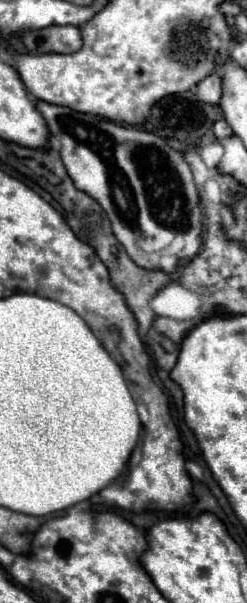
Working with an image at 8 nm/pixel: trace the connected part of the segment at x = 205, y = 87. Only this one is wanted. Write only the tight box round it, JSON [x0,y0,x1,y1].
[196,72,222,104]

